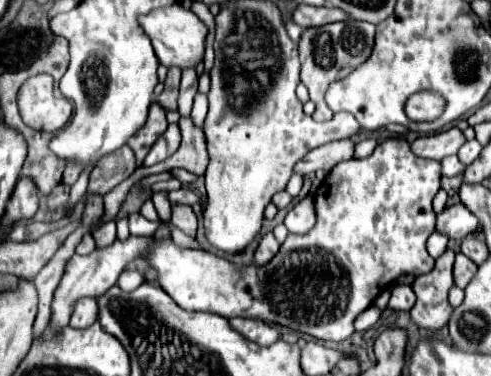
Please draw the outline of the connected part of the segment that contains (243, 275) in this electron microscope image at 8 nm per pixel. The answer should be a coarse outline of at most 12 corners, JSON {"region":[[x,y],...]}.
{"region":[[337,163],[267,267],[155,239],[187,311],[339,343],[435,259],[439,163]]}

